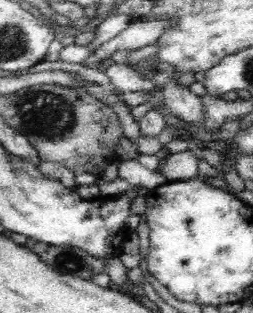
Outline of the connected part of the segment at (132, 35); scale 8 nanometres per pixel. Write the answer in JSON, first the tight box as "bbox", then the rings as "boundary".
{"bbox":[81,19,169,68],"boundary":[[[133,19],[126,29],[105,42],[81,64],[94,68],[102,63],[103,59],[109,58],[115,50],[132,51],[145,45],[153,45],[169,26],[168,19],[147,19],[147,21]]]}

